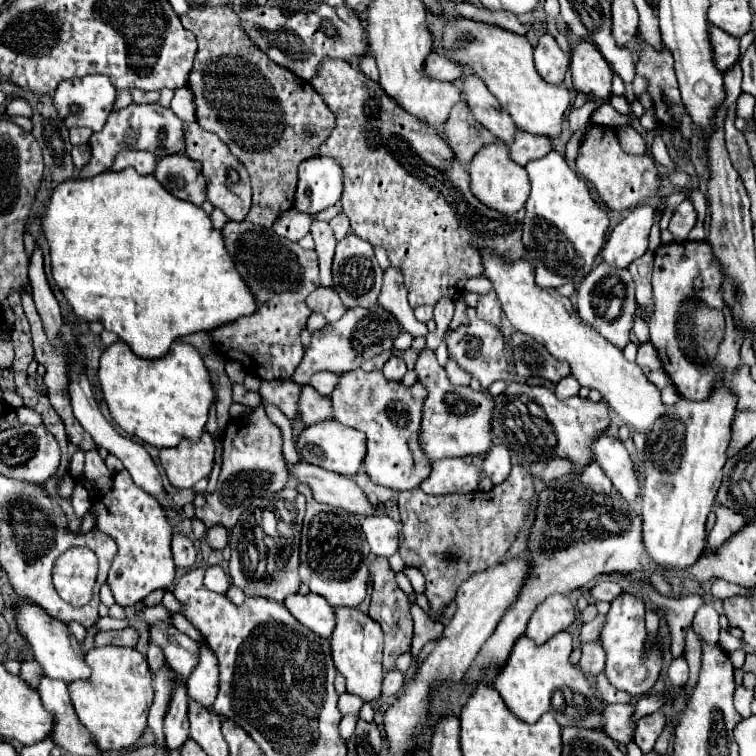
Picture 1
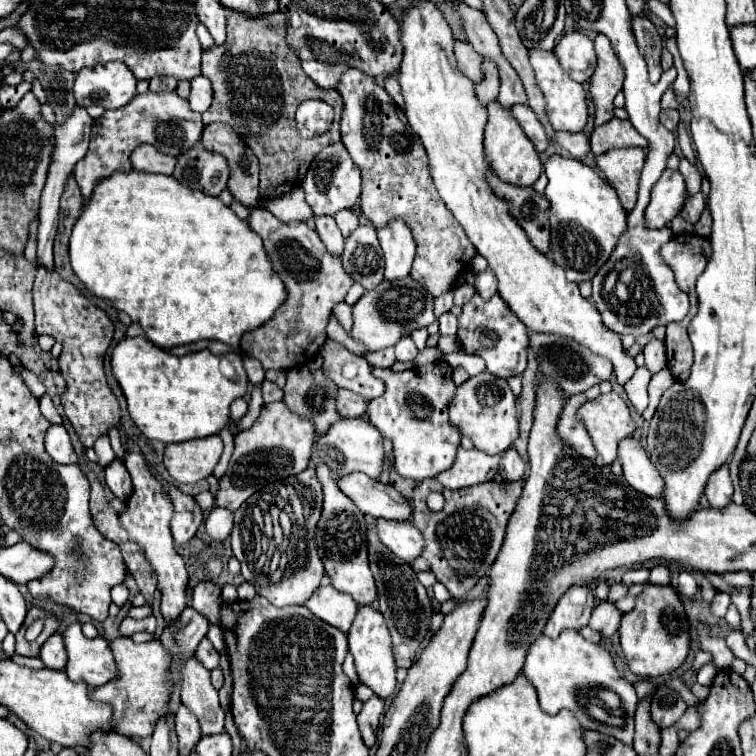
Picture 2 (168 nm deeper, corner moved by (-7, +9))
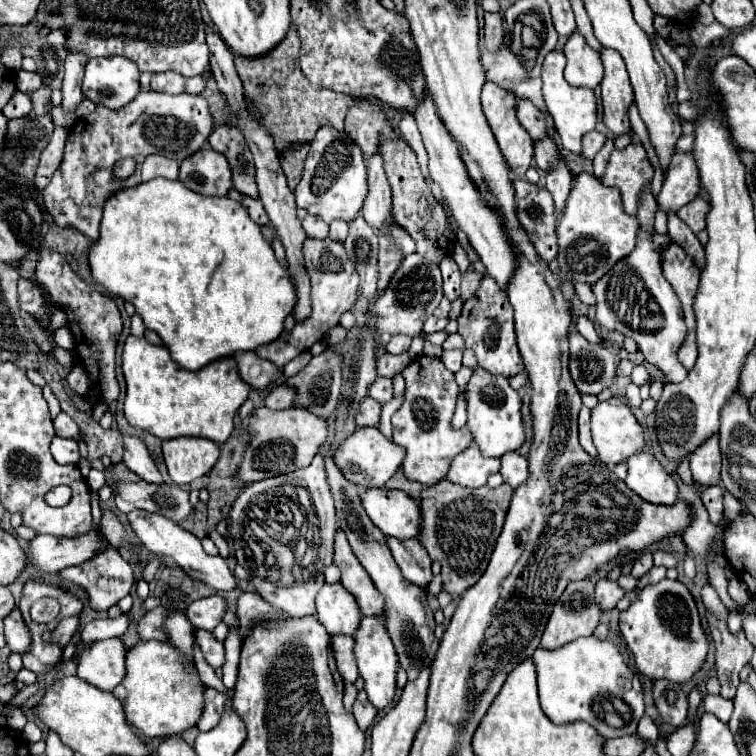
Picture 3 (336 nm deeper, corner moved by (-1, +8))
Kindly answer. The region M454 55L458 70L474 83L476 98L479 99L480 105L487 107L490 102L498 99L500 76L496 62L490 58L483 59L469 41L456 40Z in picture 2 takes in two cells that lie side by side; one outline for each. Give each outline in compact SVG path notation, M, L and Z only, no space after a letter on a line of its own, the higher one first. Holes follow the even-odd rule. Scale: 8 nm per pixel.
M456 40L454 43L454 55L457 61L458 70L461 71L468 80L479 83L484 80L482 64L484 59L481 54L473 49L468 42Z
M490 58L484 59L482 64L484 72L484 80L479 83L474 83L476 98L482 106L490 105L495 99L498 99L498 92L500 88L500 76L498 67L495 61Z

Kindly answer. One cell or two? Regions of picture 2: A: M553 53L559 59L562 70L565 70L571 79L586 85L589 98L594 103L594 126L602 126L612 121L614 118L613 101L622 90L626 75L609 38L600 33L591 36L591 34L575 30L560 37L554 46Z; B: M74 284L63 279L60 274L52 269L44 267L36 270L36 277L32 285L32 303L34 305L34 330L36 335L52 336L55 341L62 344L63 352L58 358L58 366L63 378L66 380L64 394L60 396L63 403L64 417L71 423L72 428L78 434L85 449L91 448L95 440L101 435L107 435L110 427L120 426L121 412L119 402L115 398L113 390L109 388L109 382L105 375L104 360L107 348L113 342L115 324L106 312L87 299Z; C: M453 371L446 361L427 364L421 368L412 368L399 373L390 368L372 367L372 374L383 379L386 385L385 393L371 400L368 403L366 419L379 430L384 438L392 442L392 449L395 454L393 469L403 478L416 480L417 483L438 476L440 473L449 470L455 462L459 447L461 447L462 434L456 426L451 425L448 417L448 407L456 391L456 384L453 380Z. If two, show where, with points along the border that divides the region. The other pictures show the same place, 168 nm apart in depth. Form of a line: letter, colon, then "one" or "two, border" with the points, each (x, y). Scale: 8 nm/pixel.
A: two, border (593, 36), (595, 69), (586, 85)
B: one
C: one

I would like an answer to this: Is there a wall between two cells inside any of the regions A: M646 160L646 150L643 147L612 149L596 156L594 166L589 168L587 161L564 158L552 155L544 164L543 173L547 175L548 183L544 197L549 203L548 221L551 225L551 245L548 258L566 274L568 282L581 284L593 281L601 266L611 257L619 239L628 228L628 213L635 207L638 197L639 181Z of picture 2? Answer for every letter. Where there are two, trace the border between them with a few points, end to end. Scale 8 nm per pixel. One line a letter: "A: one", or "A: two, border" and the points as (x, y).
A: two, border (594, 165), (615, 191), (620, 204), (627, 213)

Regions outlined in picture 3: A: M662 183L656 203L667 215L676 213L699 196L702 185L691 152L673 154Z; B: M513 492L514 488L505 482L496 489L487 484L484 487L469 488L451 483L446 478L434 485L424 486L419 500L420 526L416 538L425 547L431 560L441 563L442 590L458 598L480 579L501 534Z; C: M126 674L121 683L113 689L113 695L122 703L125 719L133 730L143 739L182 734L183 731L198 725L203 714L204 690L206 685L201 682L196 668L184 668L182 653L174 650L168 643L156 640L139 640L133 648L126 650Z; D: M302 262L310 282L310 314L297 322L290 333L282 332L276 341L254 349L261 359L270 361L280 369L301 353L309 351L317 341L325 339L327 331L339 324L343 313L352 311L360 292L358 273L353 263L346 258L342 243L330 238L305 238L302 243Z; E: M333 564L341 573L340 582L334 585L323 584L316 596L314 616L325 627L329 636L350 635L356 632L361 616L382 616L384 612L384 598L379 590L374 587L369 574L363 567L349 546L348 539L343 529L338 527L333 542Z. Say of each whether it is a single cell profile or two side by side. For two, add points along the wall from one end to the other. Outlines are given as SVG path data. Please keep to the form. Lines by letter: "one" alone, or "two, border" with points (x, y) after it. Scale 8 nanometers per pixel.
A: one
B: one
C: one
D: one
E: two, border (340, 582), (356, 601), (356, 605), (362, 615)

